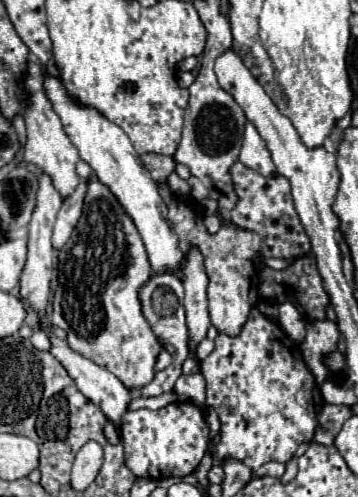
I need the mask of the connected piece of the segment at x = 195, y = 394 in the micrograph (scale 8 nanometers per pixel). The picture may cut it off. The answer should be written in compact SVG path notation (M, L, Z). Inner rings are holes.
M201 373L181 375L173 389L181 401L195 403L201 411L205 411L205 379Z

